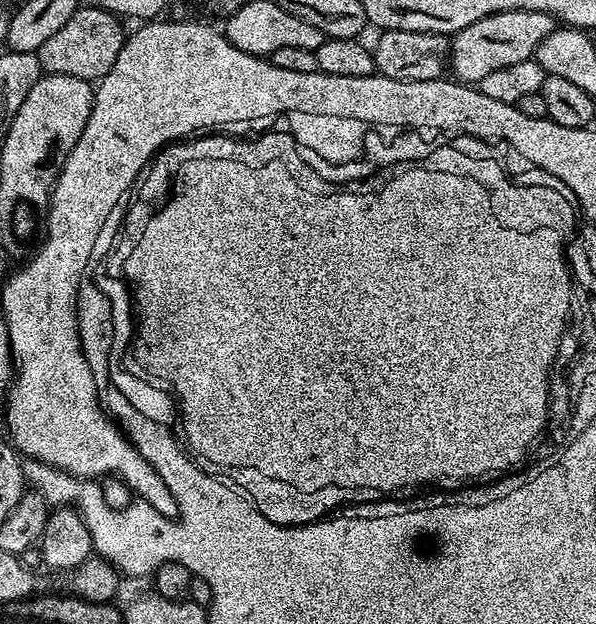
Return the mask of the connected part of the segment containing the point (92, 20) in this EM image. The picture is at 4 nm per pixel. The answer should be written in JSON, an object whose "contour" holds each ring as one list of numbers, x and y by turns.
{"contour":[[81,6,76,13,46,42,42,42,40,51,40,67,44,72,49,68,60,68,56,75,65,76,68,72,76,72,74,78,82,78,89,82,98,82,114,66,114,58,122,50,126,39,126,31,120,25,118,16,102,8]]}

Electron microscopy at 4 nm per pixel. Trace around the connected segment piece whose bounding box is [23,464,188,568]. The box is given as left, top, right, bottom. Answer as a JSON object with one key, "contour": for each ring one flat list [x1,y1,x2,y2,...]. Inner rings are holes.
{"contour":[[26,464,23,468,25,481,33,491,40,492,51,507,74,507,90,531,93,551,112,567,120,564,156,564,160,556,168,556,171,562,188,567,184,556,176,556,180,540,176,540,176,528,184,528,184,514,177,512,175,518,159,514,151,504,139,498,122,507,108,505,101,483,90,478,70,475,59,468,41,464]]}

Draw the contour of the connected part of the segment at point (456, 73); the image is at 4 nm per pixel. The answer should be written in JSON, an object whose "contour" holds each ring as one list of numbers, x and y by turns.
{"contour":[[534,10,490,14,451,37,451,75,461,84,478,86,482,78,489,76,493,70,503,70,505,66,515,66,517,62,533,59,538,50,538,42,542,42,542,38,546,38,557,26,558,21,553,16]]}

